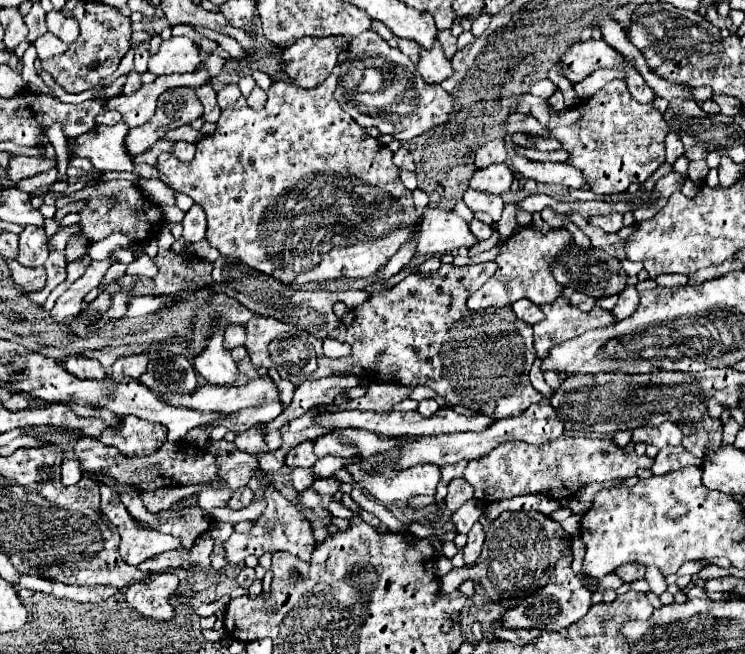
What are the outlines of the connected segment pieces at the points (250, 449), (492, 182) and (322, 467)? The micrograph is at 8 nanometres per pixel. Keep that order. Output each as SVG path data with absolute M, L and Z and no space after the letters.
M257 423L239 435L239 449L243 453L249 453L249 455L259 455L259 453L267 453L269 447L267 447L267 441L265 441L265 435L262 434L261 429L258 426L268 426L268 423Z
M507 163L491 165L487 171L475 171L471 177L471 187L479 191L491 191L491 193L505 193L509 191L513 183L513 169L507 167Z
M327 455L327 457L319 459L319 461L313 465L313 471L315 471L319 477L329 477L329 475L333 475L335 471L339 471L339 469L343 467L343 463L347 463L347 461L345 461L345 459L339 459L339 457Z

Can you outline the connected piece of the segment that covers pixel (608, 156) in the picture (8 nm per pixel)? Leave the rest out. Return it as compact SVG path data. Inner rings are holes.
M609 81L601 91L581 101L577 107L565 109L561 113L551 111L549 133L551 139L559 139L563 143L563 149L571 153L571 159L567 163L579 167L583 175L591 179L591 191L611 195L627 191L631 183L645 183L665 163L665 137L669 133L669 127L663 115L653 105L641 105L631 97L631 93L627 91L627 83Z

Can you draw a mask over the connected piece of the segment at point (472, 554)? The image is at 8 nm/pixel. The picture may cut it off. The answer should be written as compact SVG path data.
M475 523L475 527L469 531L469 541L463 547L463 559L465 559L465 567L473 567L481 555L481 547L483 547L483 527L481 523Z

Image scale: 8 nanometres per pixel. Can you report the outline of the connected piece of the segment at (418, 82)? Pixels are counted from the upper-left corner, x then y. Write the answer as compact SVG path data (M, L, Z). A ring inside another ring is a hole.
M365 31L351 41L349 59L339 67L335 99L361 127L377 127L397 141L409 141L433 127L445 125L453 113L453 97L441 85L423 83L411 59L373 31ZM369 69L377 71L367 73Z

